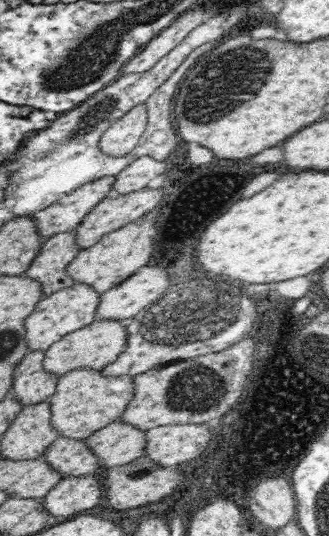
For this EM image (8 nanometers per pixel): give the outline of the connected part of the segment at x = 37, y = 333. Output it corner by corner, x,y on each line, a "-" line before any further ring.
74,284
63,288
50,296
45,296
34,312
25,320
26,332
28,332
29,351
35,349
45,352
59,339
71,332
84,328
97,320
97,310
101,304
101,293
88,284

